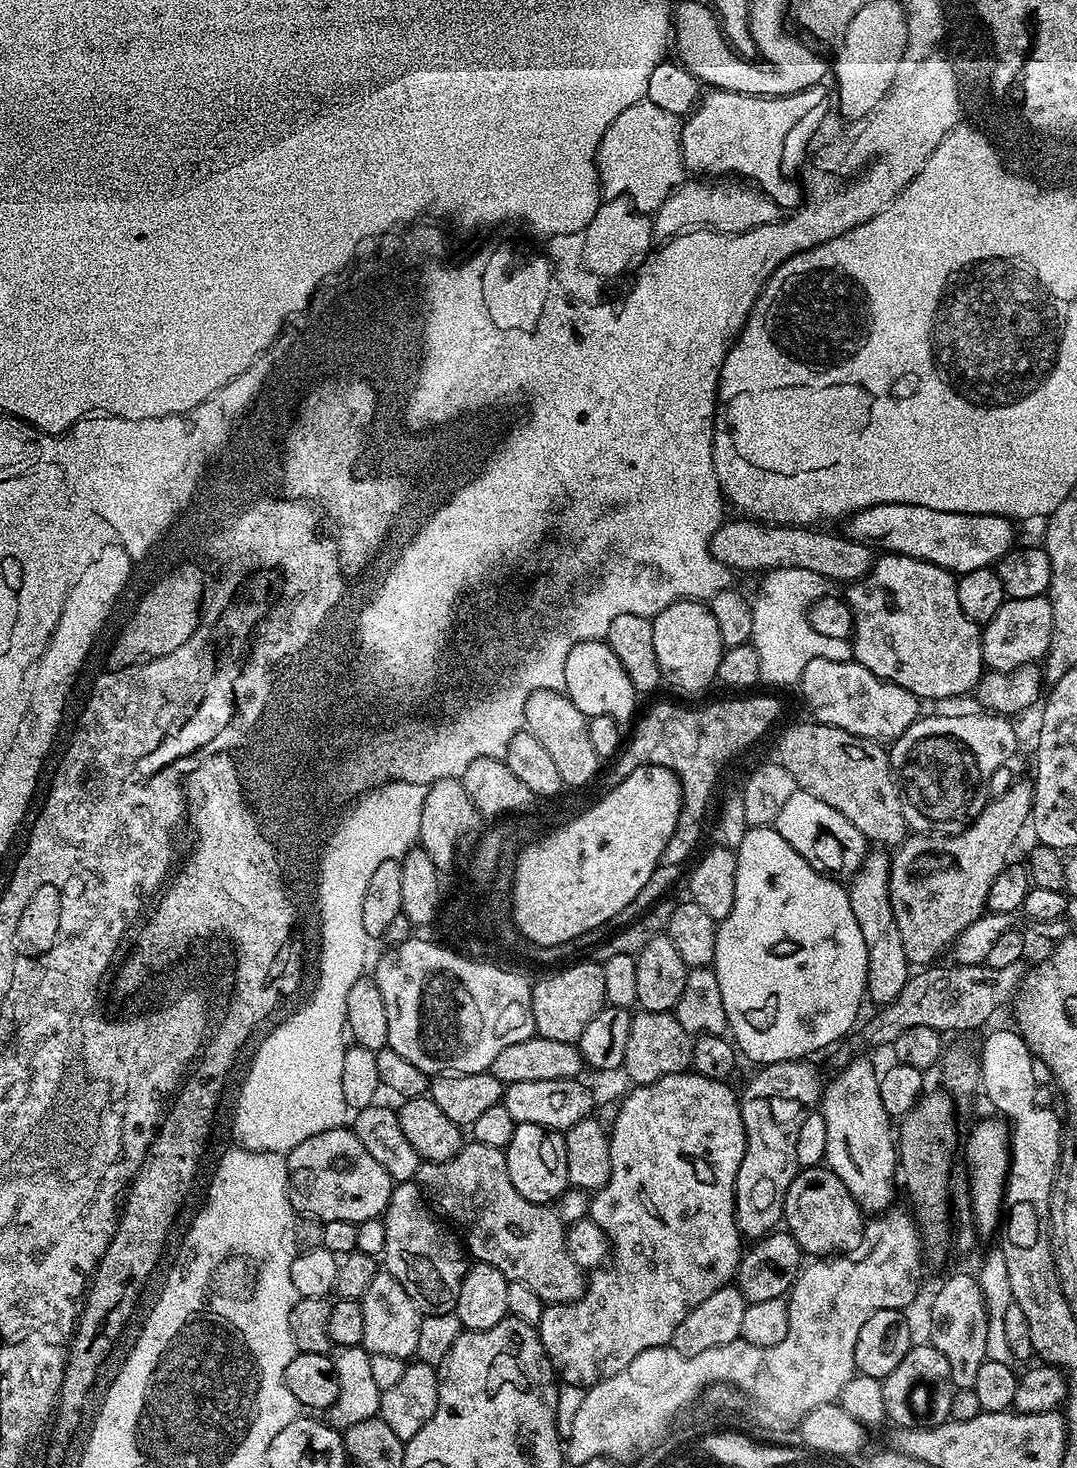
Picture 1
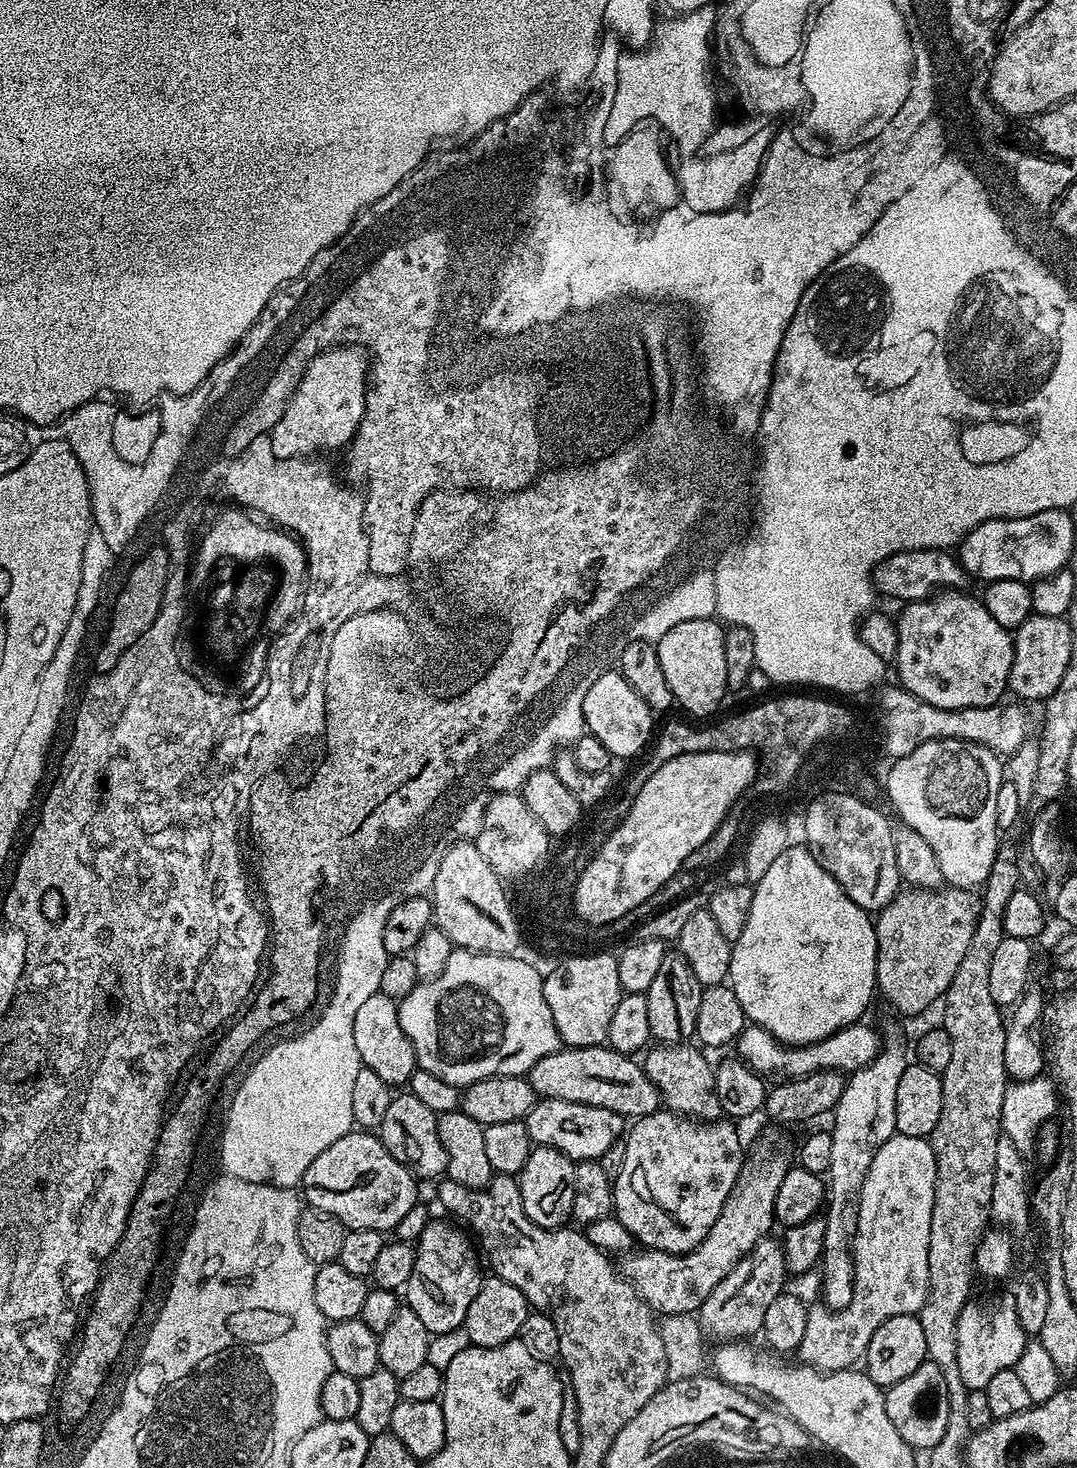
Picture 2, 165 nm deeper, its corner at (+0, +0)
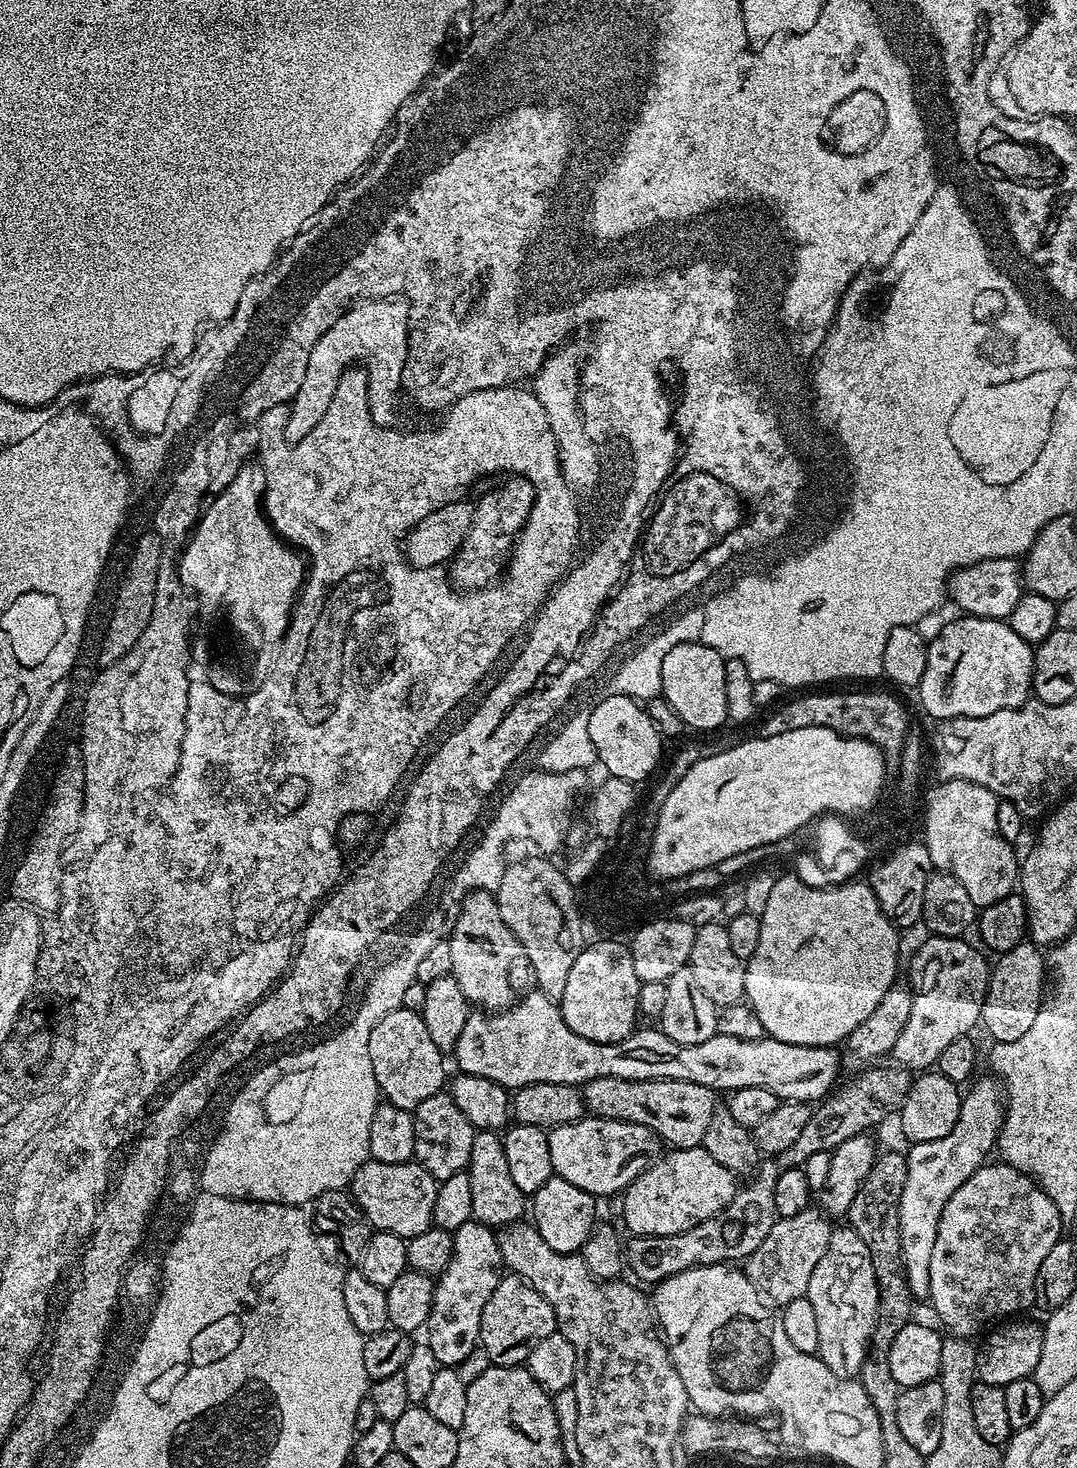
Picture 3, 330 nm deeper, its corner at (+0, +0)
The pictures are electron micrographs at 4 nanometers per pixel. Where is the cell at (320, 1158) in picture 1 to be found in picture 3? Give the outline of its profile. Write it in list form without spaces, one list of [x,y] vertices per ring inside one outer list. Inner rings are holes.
[[[369,1159],[367,1164],[363,1164],[353,1174],[350,1195],[375,1231],[389,1232],[400,1236],[405,1241],[409,1241],[433,1225],[438,1187],[437,1180],[414,1160],[409,1160],[406,1163],[394,1163]]]

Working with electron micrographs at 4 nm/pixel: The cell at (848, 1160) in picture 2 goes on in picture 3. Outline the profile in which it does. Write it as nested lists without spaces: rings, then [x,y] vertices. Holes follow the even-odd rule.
[[[843,1227],[833,1231],[826,1254],[822,1254],[818,1266],[814,1266],[807,1298],[810,1306],[814,1306],[818,1321],[820,1361],[835,1376],[856,1378],[860,1375],[872,1335],[876,1333],[880,1295],[874,1262],[870,1258],[870,1250],[866,1250],[866,1242],[858,1238],[852,1227]]]

